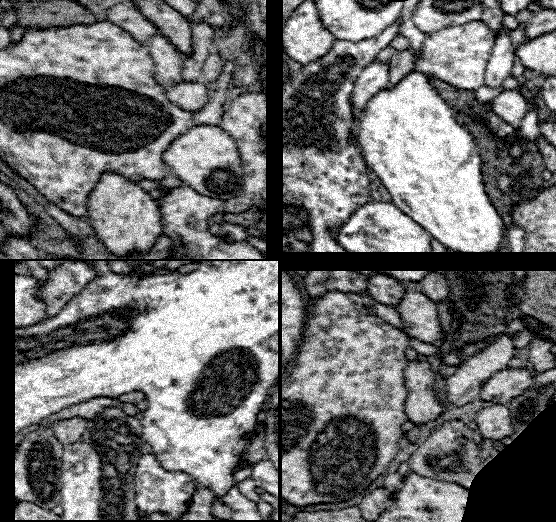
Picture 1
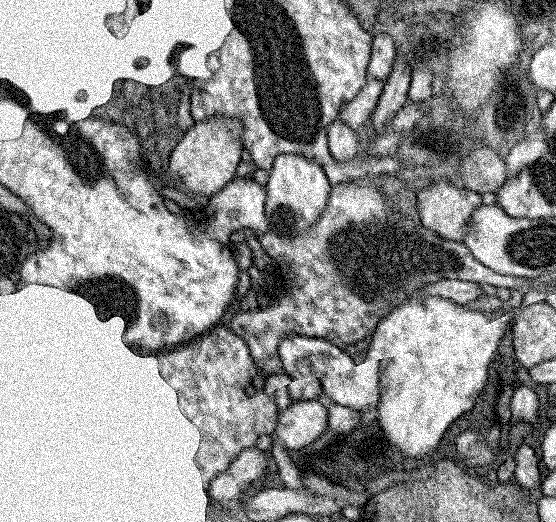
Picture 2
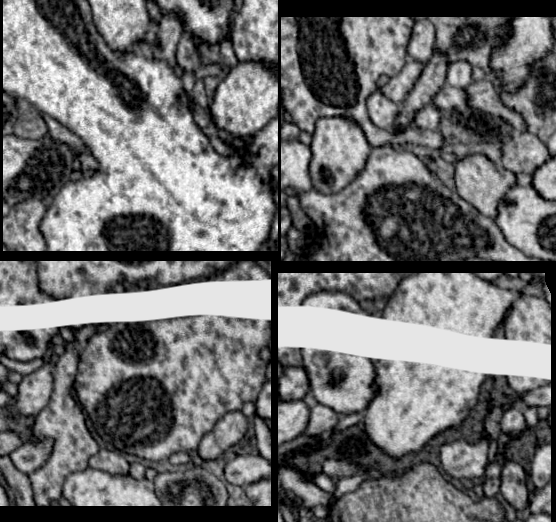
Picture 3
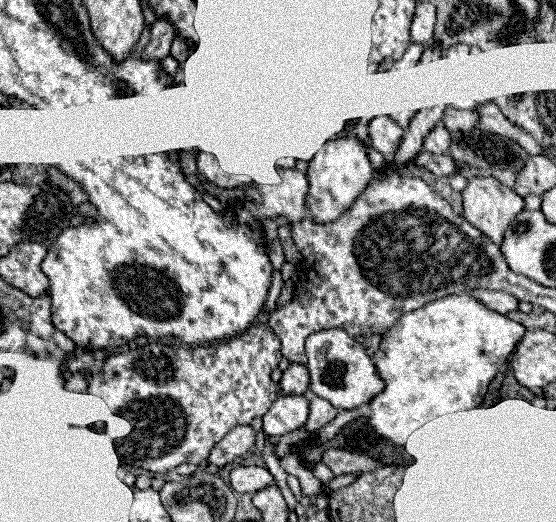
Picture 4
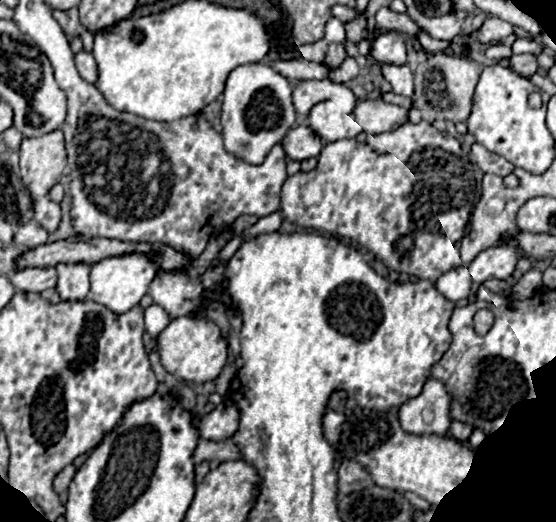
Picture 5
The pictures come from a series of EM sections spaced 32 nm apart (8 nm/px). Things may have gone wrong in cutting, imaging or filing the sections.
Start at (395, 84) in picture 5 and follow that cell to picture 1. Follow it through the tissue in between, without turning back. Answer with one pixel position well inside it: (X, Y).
(463, 387)

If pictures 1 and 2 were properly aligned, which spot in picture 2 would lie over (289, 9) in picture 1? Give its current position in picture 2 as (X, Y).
(461, 181)

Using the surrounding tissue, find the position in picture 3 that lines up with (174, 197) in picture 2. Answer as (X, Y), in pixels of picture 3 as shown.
(220, 134)

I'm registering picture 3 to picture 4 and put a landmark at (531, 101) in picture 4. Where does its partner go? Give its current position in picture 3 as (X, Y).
(530, 79)

